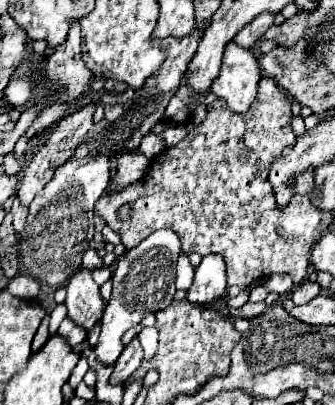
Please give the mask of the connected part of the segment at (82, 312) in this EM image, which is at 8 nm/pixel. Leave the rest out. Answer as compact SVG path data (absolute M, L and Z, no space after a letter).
M80 269L66 283L66 307L68 317L82 325L86 331L92 331L94 325L102 319L104 299L100 295L100 287L92 279L92 271Z

